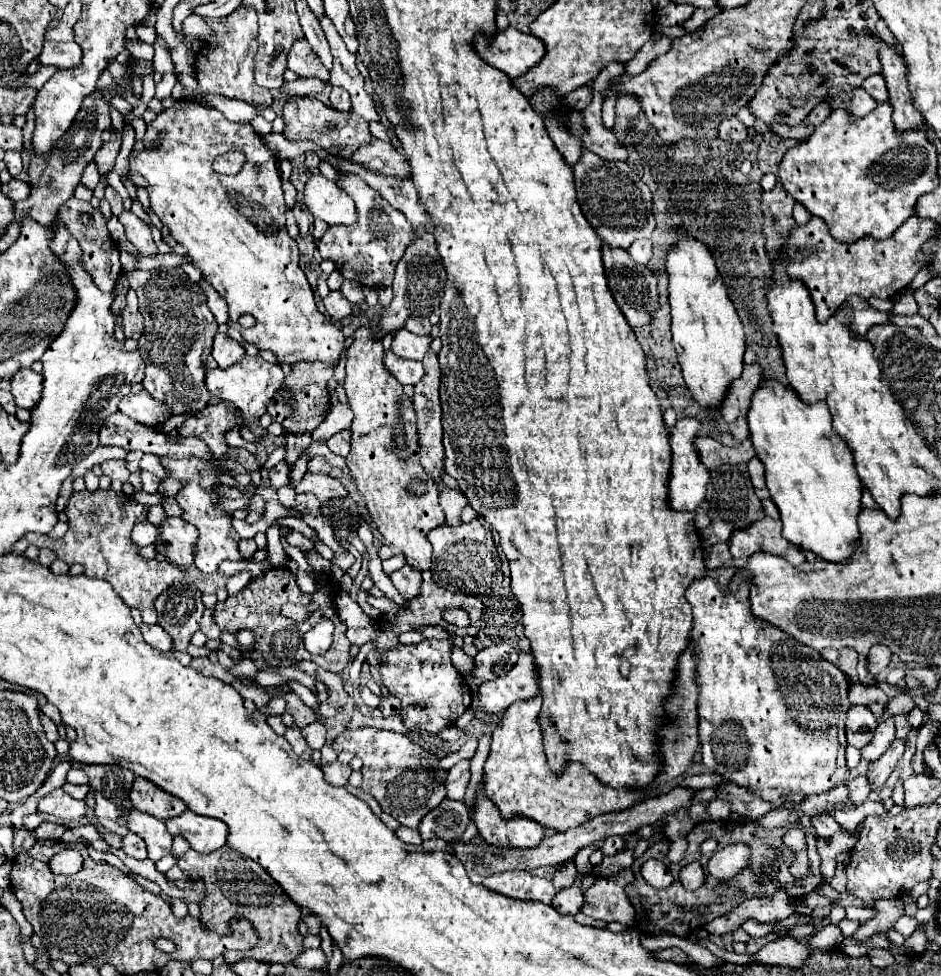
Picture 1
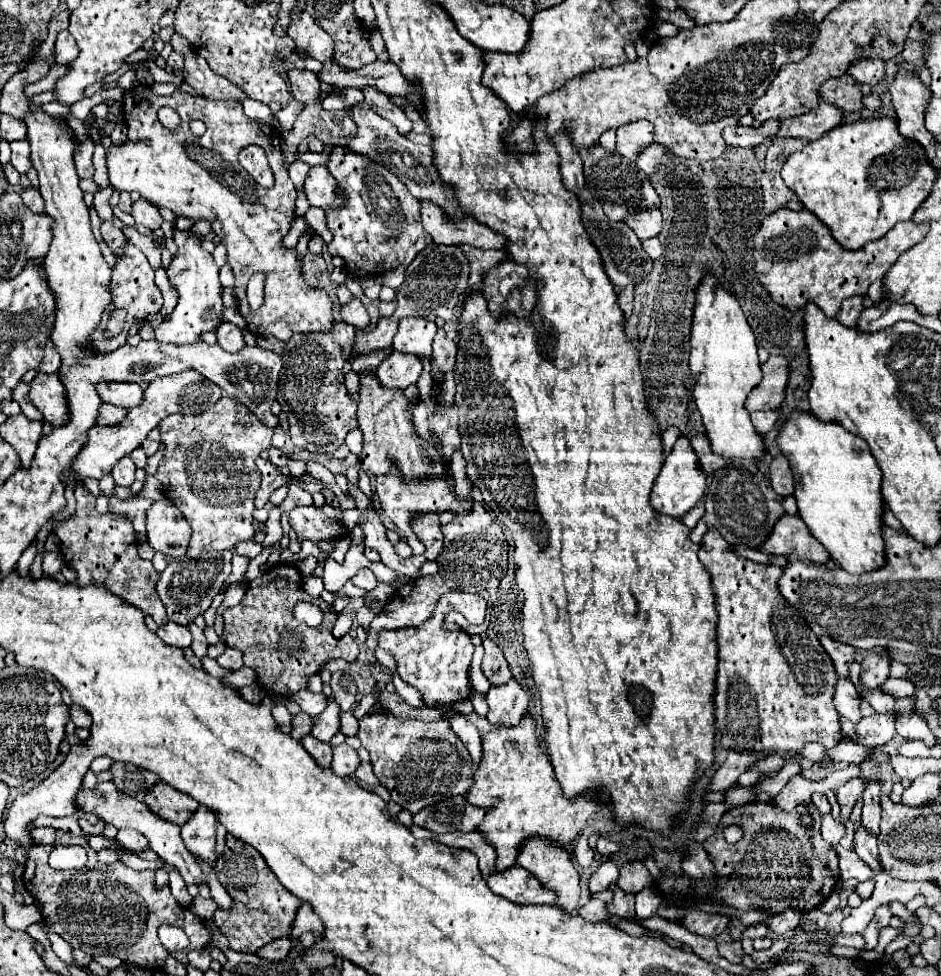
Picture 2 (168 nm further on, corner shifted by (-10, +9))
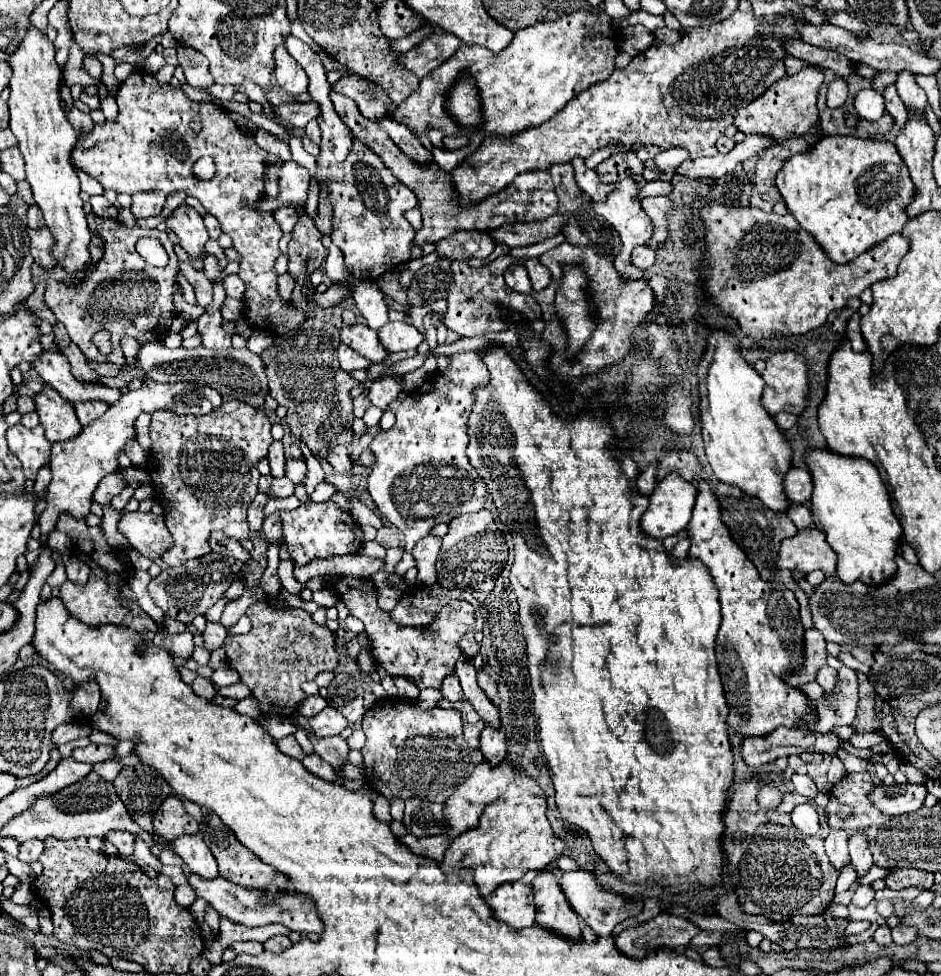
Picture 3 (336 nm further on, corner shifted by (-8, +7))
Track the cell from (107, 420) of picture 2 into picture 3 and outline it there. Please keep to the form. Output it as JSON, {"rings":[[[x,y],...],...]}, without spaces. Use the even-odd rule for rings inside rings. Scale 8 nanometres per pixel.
{"rings":[[[86,400],[86,402],[74,402],[72,406],[74,406],[76,416],[78,416],[78,420],[80,420],[82,426],[90,424],[92,420],[96,420],[98,416],[102,416],[108,410],[108,404],[104,404],[104,402],[90,402],[90,400]]]}

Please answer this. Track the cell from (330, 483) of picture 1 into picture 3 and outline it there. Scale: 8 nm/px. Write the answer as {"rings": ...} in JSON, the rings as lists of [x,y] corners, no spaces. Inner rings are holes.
{"rings":[[[272,478],[272,484],[270,484],[270,490],[268,490],[268,496],[274,496],[274,498],[280,498],[280,494],[292,494],[294,492],[294,484],[286,478]]]}

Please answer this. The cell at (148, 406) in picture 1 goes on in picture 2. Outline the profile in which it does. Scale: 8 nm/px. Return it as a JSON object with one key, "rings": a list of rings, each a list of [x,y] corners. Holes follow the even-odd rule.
{"rings":[[[104,382],[98,386],[98,394],[100,398],[104,398],[104,402],[116,404],[116,406],[124,406],[124,408],[134,408],[140,406],[144,402],[144,392],[138,384],[108,384],[104,386]]]}

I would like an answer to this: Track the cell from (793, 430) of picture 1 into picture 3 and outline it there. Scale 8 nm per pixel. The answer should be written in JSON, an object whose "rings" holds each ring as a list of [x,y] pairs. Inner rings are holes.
{"rings":[[[808,452],[808,470],[814,476],[814,496],[810,510],[818,530],[826,532],[826,542],[838,554],[838,578],[844,584],[856,580],[866,586],[882,586],[896,574],[896,554],[900,552],[902,526],[892,512],[890,494],[874,464],[862,458],[848,458],[836,452]]]}

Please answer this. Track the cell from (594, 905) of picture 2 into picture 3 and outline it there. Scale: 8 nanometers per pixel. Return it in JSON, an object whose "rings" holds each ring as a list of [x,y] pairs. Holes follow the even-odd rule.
{"rings":[[[658,914],[638,928],[622,930],[614,938],[614,944],[624,956],[644,958],[648,952],[658,948],[686,946],[698,932],[700,928],[696,928],[682,916]]]}

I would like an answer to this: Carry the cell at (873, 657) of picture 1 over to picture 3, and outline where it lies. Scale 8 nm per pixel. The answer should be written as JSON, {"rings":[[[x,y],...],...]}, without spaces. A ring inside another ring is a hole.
{"rings":[[[850,668],[838,670],[838,682],[836,688],[830,694],[824,694],[826,702],[812,704],[816,712],[816,722],[810,724],[812,732],[830,732],[836,724],[852,724],[856,718],[856,706],[858,706],[858,682],[856,672]]]}

